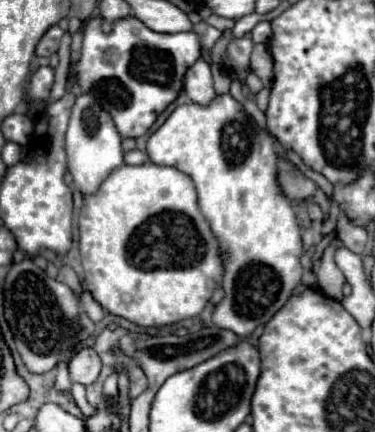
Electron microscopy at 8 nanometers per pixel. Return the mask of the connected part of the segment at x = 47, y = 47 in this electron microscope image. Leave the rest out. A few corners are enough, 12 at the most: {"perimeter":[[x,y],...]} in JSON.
{"perimeter":[[51,26],[37,44],[37,56],[51,56],[59,50],[65,32]]}

